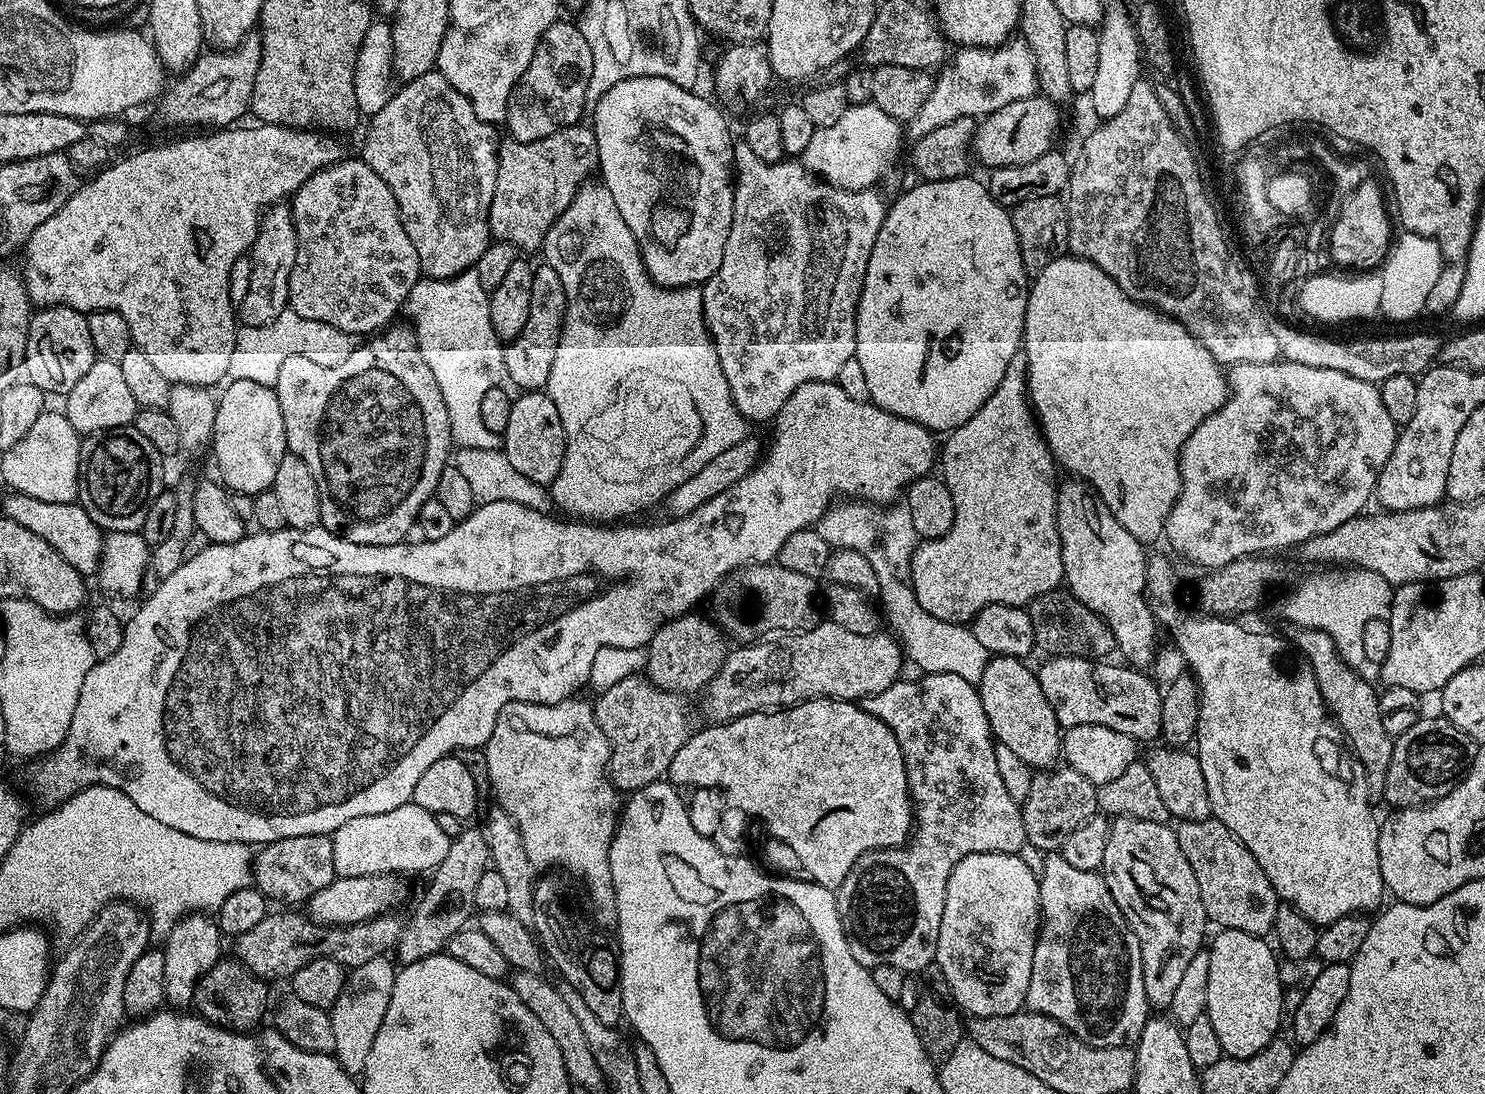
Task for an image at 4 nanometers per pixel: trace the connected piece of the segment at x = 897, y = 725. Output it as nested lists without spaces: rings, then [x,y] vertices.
[[[924,674],[921,680],[901,678],[873,696],[865,696],[863,708],[878,718],[898,738],[904,755],[908,795],[912,798],[914,827],[910,839],[898,848],[878,848],[856,859],[856,865],[835,889],[850,954],[866,969],[894,966],[906,974],[920,974],[936,959],[938,930],[946,906],[950,874],[962,858],[979,852],[1019,853],[1027,841],[1021,805],[1006,790],[998,774],[997,741],[986,716],[977,685],[958,674]]]

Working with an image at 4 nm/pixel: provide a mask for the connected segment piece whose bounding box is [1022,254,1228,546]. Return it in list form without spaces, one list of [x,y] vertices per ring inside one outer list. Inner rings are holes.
[[[1071,254],[1050,262],[1031,281],[1022,346],[1028,355],[1028,395],[1057,465],[1091,484],[1140,544],[1159,541],[1180,493],[1180,451],[1196,427],[1223,406],[1228,396],[1225,369],[1171,316],[1137,304],[1110,274]]]

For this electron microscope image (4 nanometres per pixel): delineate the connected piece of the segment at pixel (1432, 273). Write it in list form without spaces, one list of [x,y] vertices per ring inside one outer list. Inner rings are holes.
[[[1407,230],[1403,231],[1402,235],[1399,233],[1389,247],[1388,255],[1380,268],[1383,278],[1381,315],[1396,322],[1406,322],[1420,312],[1423,313],[1431,287],[1438,282],[1442,264],[1440,247],[1428,236]]]

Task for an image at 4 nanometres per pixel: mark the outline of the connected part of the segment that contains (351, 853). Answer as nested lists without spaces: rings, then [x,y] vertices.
[[[411,802],[398,806],[398,810],[386,810],[386,814],[350,818],[350,822],[338,826],[331,837],[337,877],[358,878],[404,872],[428,874],[440,865],[442,858],[446,858],[446,850],[450,850],[450,838],[438,827],[435,815]]]

